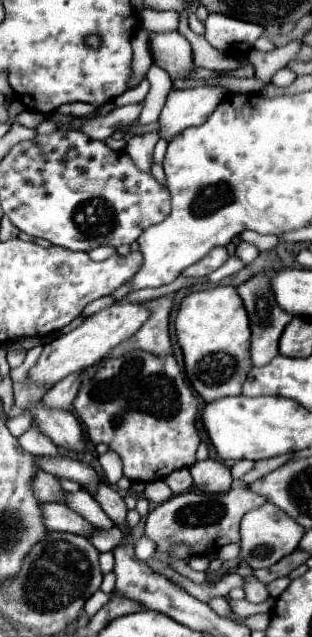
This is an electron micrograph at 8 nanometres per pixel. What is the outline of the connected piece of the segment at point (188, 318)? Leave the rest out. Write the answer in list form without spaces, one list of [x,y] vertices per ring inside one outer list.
[[[212,287],[186,295],[176,313],[176,337],[184,353],[184,369],[196,393],[212,403],[220,397],[242,393],[242,383],[252,369],[250,327],[240,295],[234,287]]]

